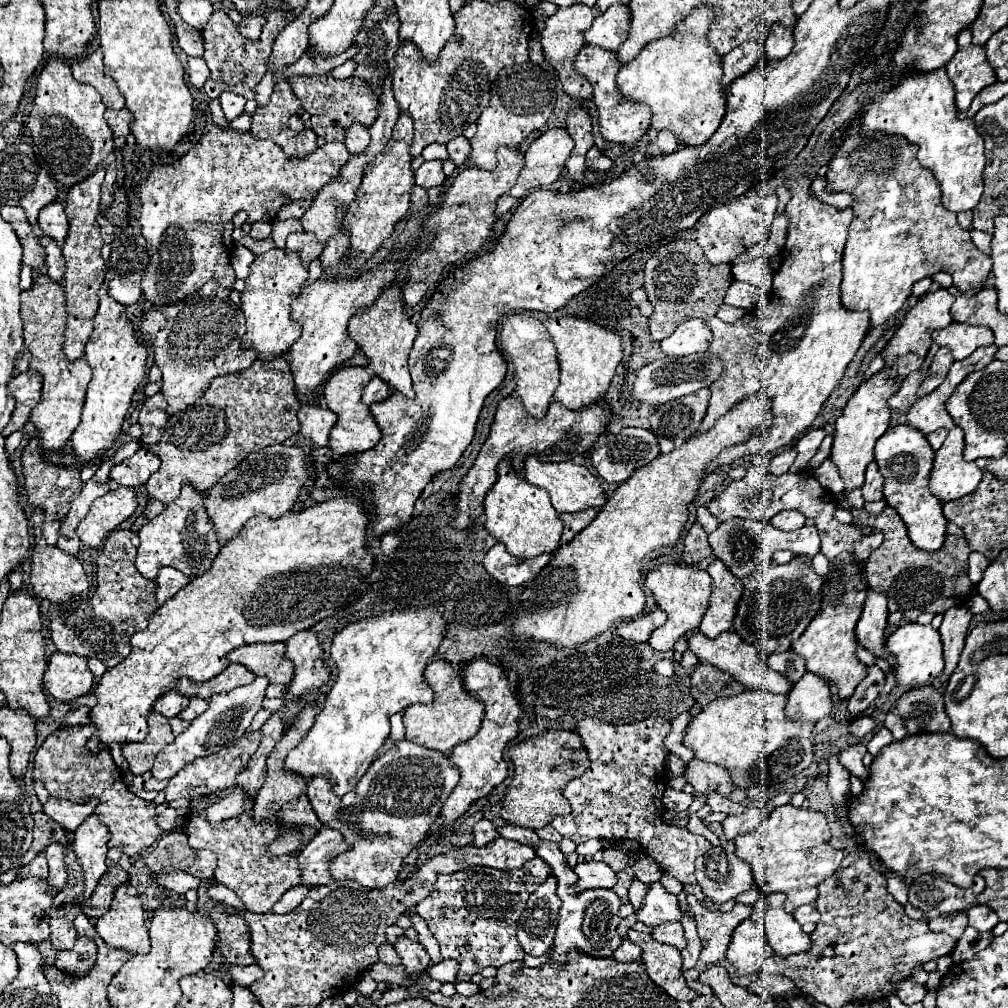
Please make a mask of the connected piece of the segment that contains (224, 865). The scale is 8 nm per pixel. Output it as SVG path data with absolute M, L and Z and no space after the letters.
M190 814L188 818L188 826L186 826L186 834L188 834L188 844L192 848L206 848L212 850L218 856L218 866L214 872L214 878L228 886L242 902L244 908L250 912L268 912L272 910L274 902L280 900L280 896L300 884L300 870L296 864L296 854L290 856L282 856L282 858L272 858L266 852L266 844L272 842L278 834L276 828L276 816L270 816L266 822L262 824L254 824L250 814L242 814L230 820L224 820L220 824L210 824L208 820L204 820L202 814Z

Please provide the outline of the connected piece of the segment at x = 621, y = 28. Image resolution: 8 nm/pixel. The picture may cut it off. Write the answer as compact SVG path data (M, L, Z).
M614 4L594 20L590 30L584 34L584 40L586 44L594 44L604 50L616 52L620 42L628 36L628 26L630 10L624 4Z

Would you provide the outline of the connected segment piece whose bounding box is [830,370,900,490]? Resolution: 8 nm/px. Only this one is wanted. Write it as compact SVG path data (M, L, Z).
M886 370L876 372L872 378L860 384L860 388L854 392L854 396L848 400L846 408L842 410L842 416L836 420L836 432L834 432L834 444L830 458L834 460L846 490L860 488L864 482L864 470L874 460L874 444L876 440L886 432L890 426L890 414L888 398L898 390L898 382L886 376Z

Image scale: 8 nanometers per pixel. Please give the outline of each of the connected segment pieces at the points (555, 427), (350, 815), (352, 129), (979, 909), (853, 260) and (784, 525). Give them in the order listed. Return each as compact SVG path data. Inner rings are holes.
M508 396L506 400L502 400L498 404L494 422L490 426L490 434L488 434L484 446L480 448L480 454L476 456L474 466L462 478L460 488L456 492L456 504L454 504L456 512L452 516L452 526L466 530L476 524L476 520L482 516L484 496L496 482L496 478L498 478L496 470L504 458L508 458L508 456L512 458L512 468L516 470L518 476L524 474L524 470L522 470L524 460L530 455L535 455L541 462L548 463L572 460L574 456L584 454L598 440L598 436L608 426L608 414L610 414L610 408L604 402L584 408L580 412L572 412L572 410L564 408L560 402L552 402L546 416L536 420L532 416L530 418L526 416L526 410L518 396Z
M402 740L398 744L386 742L380 756L370 764L368 772L362 776L358 786L338 798L332 794L332 788L324 776L314 778L308 784L308 800L322 824L336 824L336 830L344 836L344 842L350 846L350 850L342 852L340 856L330 860L330 876L334 880L356 880L364 884L366 888L384 888L386 884L394 882L398 878L402 860L406 854L416 848L422 840L426 840L430 826L434 824L444 800L452 792L452 788L458 784L458 772L448 764L446 754L416 746L408 740Z
M362 124L348 126L348 132L344 136L344 146L348 148L350 154L364 152L364 148L368 146L368 142L370 142L370 134L368 134L368 130Z
M974 904L970 910L968 910L968 924L972 928L976 928L978 932L988 932L992 930L1000 920L996 916L996 912L992 912L988 906L982 906L982 904Z
M872 132L866 136L852 134L844 140L828 164L828 190L848 192L856 198L852 204L854 218L848 226L848 240L842 258L840 300L848 310L868 312L870 330L886 324L886 320L902 308L912 292L914 282L930 278L942 270L954 278L954 286L964 294L978 290L992 268L990 256L972 244L970 232L960 228L956 214L948 212L940 204L940 184L936 184L936 178L932 172L928 172L928 168L920 168L916 152L918 148L904 138L888 136L882 132Z
M784 510L784 512L780 512L780 514L776 514L772 518L772 524L776 528L788 530L788 532L790 530L796 530L796 528L802 528L804 522L806 522L806 518L800 512L796 512L796 510Z

